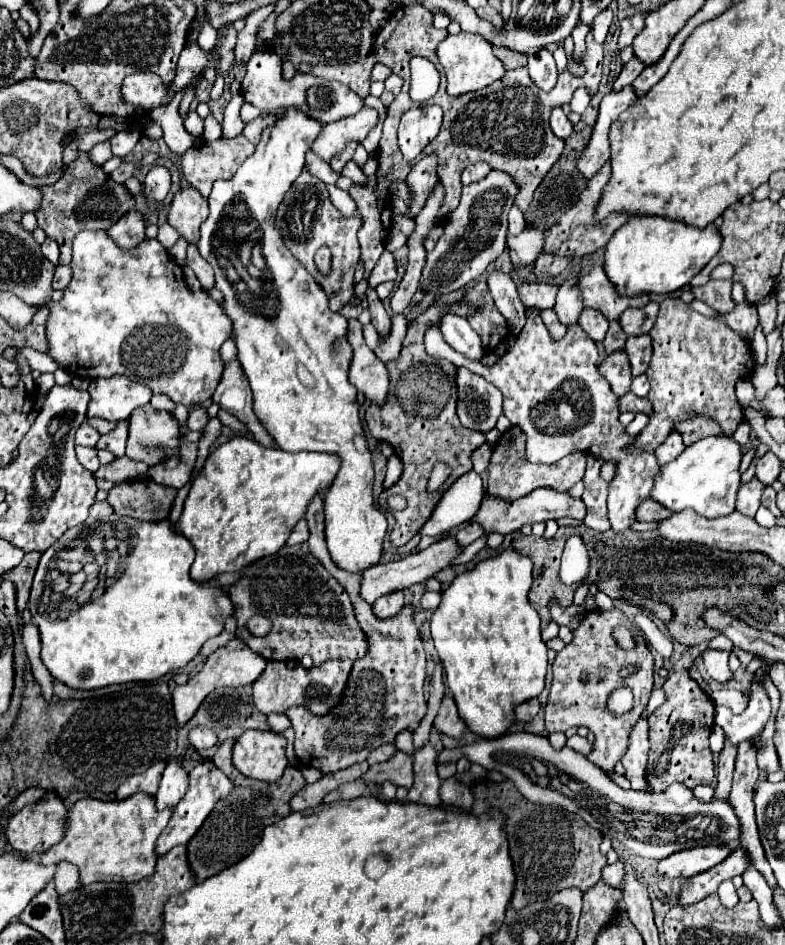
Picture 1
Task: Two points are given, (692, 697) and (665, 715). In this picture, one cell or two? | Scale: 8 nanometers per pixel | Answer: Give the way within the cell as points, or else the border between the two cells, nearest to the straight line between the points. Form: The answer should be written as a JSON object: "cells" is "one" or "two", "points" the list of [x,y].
{"cells":"one","points":[[671,706]]}

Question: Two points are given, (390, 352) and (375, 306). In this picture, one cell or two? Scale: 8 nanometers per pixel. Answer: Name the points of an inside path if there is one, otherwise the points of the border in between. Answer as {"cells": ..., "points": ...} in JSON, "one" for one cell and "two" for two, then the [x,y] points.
{"cells":"two","points":[[371,323],[375,327],[375,330],[377,330],[377,332],[379,333],[379,336],[387,337],[390,334],[392,328],[392,317]]}

